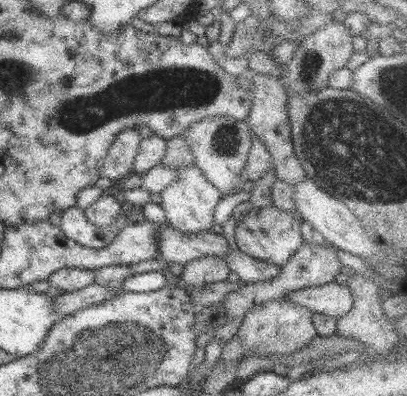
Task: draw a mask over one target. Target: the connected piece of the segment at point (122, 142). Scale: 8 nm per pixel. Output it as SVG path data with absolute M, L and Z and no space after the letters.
M126 128L111 142L99 166L100 177L118 184L134 174L135 156L142 137L138 130Z

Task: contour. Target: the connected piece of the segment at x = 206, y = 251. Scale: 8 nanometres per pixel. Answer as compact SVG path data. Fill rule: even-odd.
M165 223L159 228L157 247L161 258L185 266L203 256L224 256L228 241L220 233L183 233Z

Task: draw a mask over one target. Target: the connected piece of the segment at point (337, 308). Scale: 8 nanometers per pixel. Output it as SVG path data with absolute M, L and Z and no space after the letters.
M335 281L318 287L289 292L286 299L310 309L313 313L328 314L336 319L343 317L353 305L349 286Z

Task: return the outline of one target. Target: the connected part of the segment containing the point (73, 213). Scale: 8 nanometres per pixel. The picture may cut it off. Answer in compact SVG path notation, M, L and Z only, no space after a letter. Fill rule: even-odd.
M76 206L66 209L62 213L60 227L64 234L68 239L74 240L88 248L101 249L108 246L100 238L100 228L86 218L84 211L84 209Z

